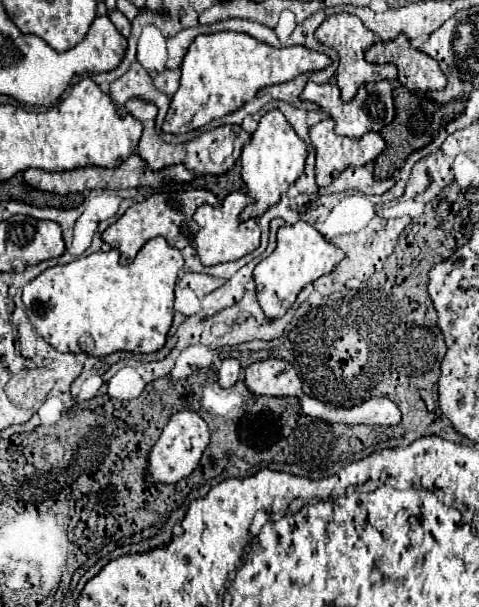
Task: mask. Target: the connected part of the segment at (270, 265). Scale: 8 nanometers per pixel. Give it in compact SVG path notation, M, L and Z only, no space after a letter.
M299 220L293 226L283 226L277 232L277 248L265 260L255 266L255 284L257 284L257 300L267 318L281 318L295 302L297 294L309 282L329 274L341 260L343 250L333 246L323 238L323 234L309 222Z

